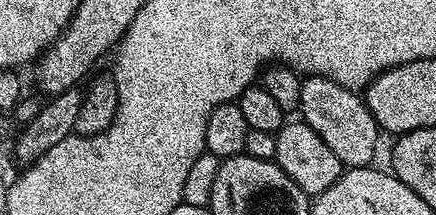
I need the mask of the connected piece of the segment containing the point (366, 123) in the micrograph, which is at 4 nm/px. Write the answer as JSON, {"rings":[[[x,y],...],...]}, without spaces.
{"rings":[[[310,75],[301,80],[300,118],[323,141],[335,157],[339,157],[342,168],[368,167],[377,155],[379,128],[375,117],[367,109],[364,98],[354,88],[344,87],[322,75]]]}

